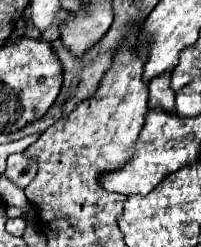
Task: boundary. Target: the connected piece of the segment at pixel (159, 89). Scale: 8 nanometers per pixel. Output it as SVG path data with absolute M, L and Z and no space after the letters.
M168 72L152 78L148 88L150 88L150 98L148 98L150 108L162 106L164 110L174 112L174 90L170 88L170 74Z

